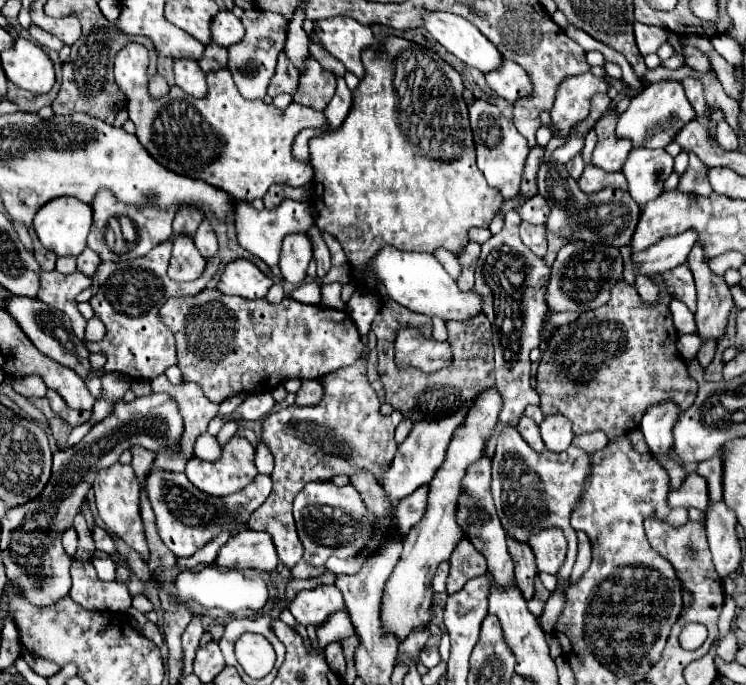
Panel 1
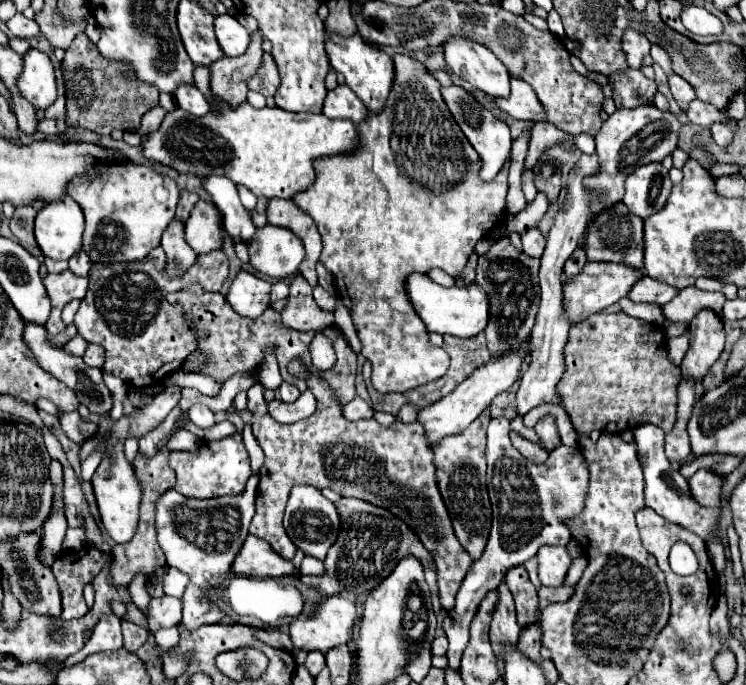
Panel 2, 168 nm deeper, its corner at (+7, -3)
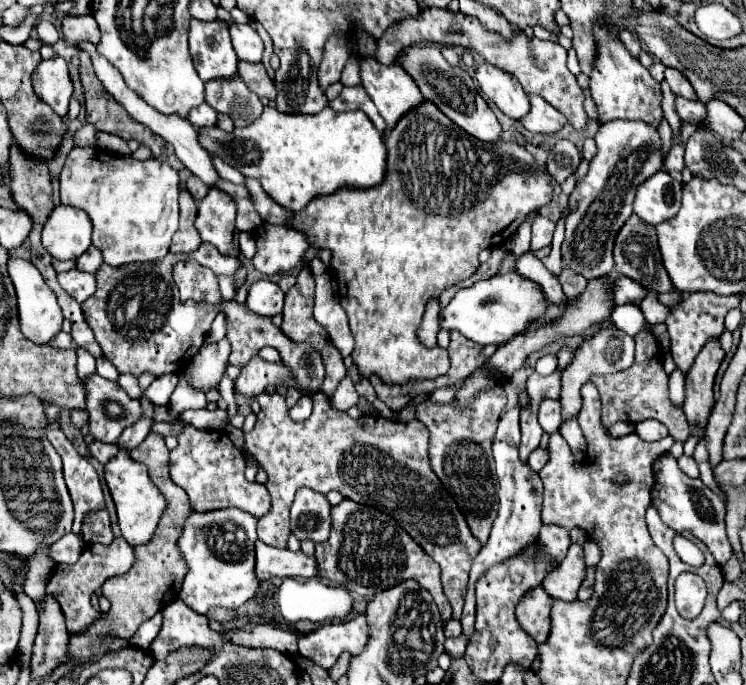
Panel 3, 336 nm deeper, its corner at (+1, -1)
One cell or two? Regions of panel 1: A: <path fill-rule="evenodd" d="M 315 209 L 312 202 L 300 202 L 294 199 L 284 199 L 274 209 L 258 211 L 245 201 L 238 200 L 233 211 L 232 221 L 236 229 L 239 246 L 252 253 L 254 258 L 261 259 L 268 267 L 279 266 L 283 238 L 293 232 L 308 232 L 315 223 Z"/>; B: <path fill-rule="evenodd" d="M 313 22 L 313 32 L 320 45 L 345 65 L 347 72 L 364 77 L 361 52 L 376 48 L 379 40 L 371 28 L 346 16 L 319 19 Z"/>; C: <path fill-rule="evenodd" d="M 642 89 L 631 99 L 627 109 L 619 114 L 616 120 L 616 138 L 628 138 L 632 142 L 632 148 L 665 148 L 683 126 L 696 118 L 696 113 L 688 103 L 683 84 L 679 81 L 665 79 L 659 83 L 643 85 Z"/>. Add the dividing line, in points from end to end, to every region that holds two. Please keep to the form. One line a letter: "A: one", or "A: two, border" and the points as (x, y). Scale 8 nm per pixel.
A: one
B: one
C: one

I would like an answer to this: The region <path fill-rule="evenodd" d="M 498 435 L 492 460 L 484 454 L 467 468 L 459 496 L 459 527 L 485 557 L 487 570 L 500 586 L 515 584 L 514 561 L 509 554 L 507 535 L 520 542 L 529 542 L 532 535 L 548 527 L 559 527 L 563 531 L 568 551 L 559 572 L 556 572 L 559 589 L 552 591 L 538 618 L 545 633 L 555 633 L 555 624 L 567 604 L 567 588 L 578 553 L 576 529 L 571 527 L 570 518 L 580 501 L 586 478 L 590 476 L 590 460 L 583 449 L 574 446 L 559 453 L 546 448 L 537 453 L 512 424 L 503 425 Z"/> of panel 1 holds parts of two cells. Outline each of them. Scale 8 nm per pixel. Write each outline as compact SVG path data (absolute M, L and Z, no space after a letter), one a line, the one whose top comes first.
M512 424L503 425L498 435L495 455L492 458L492 497L506 534L517 541L529 542L532 535L548 527L559 527L568 541L564 563L559 572L556 572L559 589L552 591L543 613L538 618L545 633L555 633L555 624L567 604L567 588L570 586L570 577L578 553L576 529L571 527L570 518L574 507L580 501L586 478L590 476L590 460L583 449L574 446L559 453L546 448L542 453L537 453Z
M486 454L467 468L467 474L463 479L463 491L459 496L458 523L467 539L485 557L487 570L492 574L492 578L495 578L496 583L500 586L515 584L514 561L509 554L507 534L501 526L492 497L492 460Z

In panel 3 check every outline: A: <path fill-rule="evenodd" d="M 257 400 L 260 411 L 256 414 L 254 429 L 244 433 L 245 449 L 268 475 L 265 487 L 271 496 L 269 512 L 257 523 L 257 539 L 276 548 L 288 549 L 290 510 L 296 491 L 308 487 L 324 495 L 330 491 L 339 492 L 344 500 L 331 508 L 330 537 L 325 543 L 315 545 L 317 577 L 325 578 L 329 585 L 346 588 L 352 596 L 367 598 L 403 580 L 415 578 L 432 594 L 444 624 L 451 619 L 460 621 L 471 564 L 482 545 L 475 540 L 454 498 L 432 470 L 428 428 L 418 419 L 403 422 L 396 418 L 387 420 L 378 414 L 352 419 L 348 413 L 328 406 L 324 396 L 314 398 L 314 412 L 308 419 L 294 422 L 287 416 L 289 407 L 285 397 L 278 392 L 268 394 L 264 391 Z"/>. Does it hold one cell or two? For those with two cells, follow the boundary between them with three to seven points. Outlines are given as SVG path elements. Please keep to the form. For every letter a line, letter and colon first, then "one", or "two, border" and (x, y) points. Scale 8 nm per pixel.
A: two, border (344, 499), (386, 512), (433, 559), (440, 570), (440, 583), (451, 608), (451, 618)

